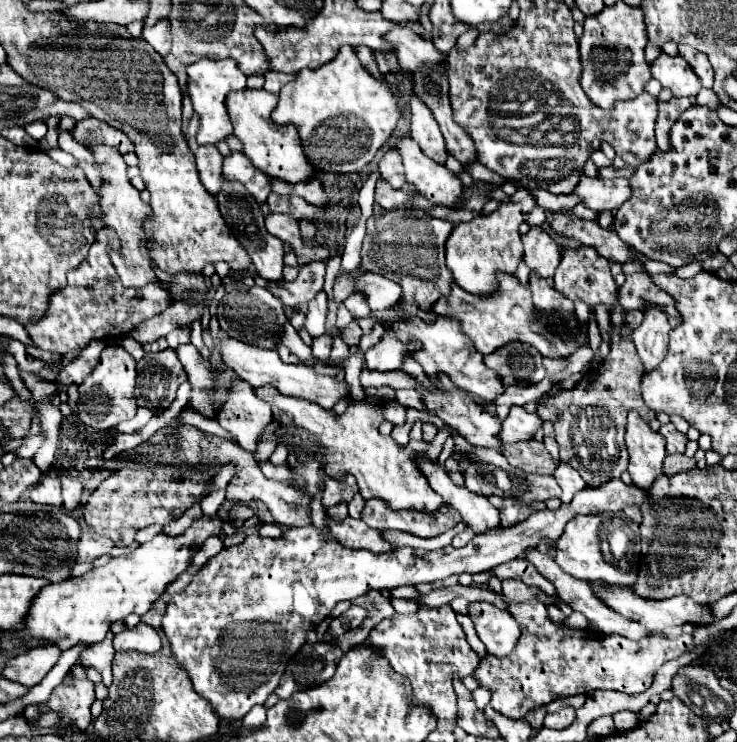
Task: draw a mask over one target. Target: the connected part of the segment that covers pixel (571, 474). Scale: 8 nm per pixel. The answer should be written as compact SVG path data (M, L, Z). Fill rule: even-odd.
M558 462L556 470L554 470L554 478L562 486L562 496L560 496L562 502L570 502L572 496L586 486L586 482L580 478L580 474L566 462Z

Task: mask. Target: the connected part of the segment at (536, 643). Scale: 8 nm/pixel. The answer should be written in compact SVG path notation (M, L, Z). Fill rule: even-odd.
M510 602L508 612L520 622L522 636L518 646L506 658L488 654L472 674L482 688L492 692L490 706L508 718L524 718L526 712L540 708L558 696L588 694L596 688L640 694L652 686L658 668L666 660L674 660L696 648L692 634L682 634L676 640L650 636L638 642L624 636L604 638L594 632L582 632L580 636L578 630L552 622L546 604L542 602Z

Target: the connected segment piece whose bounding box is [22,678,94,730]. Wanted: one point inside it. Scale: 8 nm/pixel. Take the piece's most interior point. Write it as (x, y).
(73, 701)

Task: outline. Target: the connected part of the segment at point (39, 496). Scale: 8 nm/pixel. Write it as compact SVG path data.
M42 476L42 480L38 482L38 486L34 486L30 490L30 498L34 502L42 502L42 504L62 504L62 496L60 496L60 480L58 476Z

